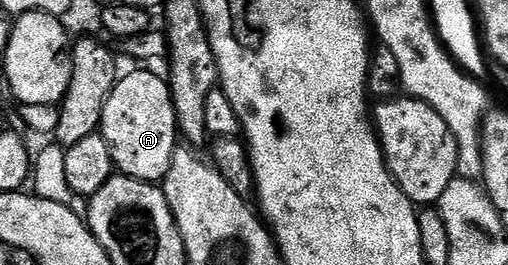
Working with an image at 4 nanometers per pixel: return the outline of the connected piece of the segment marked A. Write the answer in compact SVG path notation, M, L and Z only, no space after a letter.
M133 68L130 74L122 73L118 77L113 90L107 96L107 104L103 104L103 120L100 136L107 140L107 148L113 157L114 167L128 178L138 178L141 182L160 183L171 168L171 156L179 145L177 129L177 113L173 107L173 97L169 91L169 83L164 77L152 74L149 68Z

